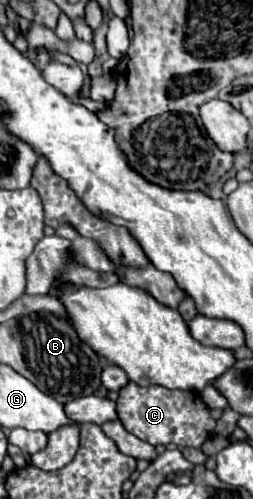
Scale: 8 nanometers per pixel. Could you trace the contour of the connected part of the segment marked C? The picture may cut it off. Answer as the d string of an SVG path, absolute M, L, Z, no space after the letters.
M129 382L123 390L119 390L117 414L121 424L135 434L137 438L153 444L153 446L193 446L201 448L205 440L209 440L215 432L215 420L211 418L209 406L203 402L201 394L189 390L169 390L165 386L139 386Z

